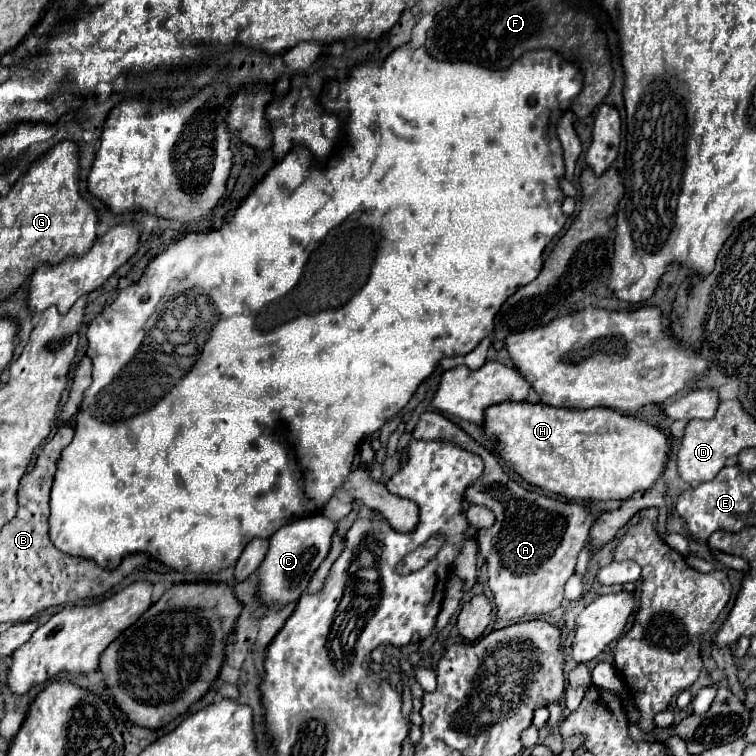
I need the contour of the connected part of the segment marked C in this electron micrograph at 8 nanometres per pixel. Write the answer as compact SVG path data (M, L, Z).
M322 514L300 518L282 526L270 538L268 554L260 566L260 598L266 604L274 602L280 606L298 600L298 596L306 590L308 580L314 574L314 570L328 556L334 530L336 530L336 524Z

